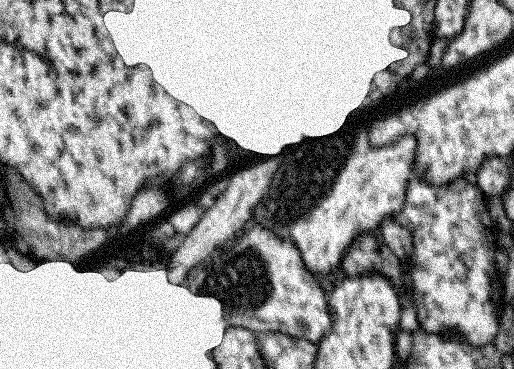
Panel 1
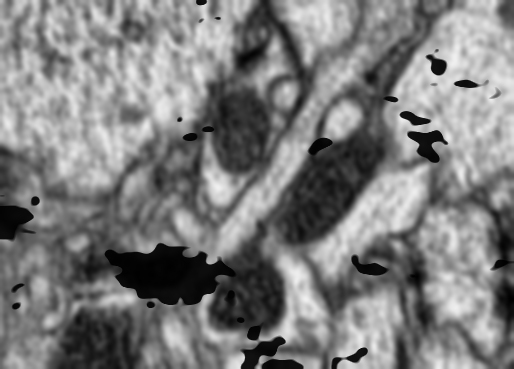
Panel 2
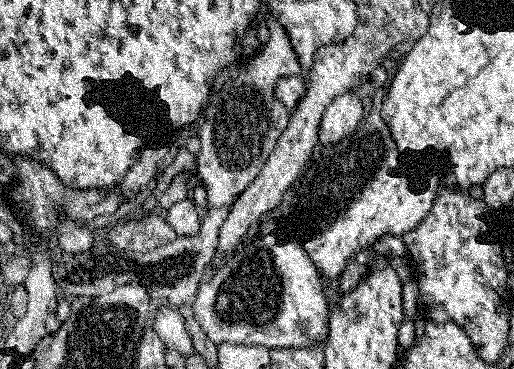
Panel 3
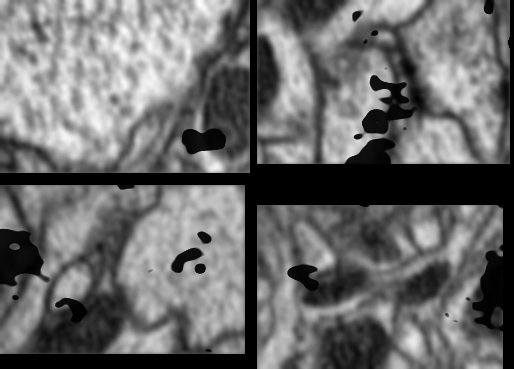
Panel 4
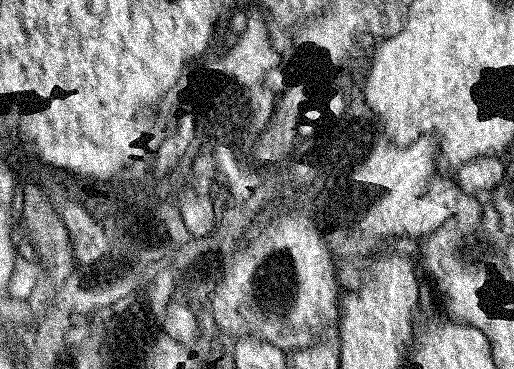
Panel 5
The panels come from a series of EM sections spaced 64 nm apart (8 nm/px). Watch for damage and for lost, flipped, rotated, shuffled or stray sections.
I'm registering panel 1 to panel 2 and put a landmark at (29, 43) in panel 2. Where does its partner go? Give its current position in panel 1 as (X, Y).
(35, 53)

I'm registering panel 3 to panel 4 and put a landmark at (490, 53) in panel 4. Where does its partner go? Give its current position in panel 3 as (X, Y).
(494, 259)

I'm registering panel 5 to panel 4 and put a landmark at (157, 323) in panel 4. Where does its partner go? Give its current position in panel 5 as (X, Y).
(407, 147)

